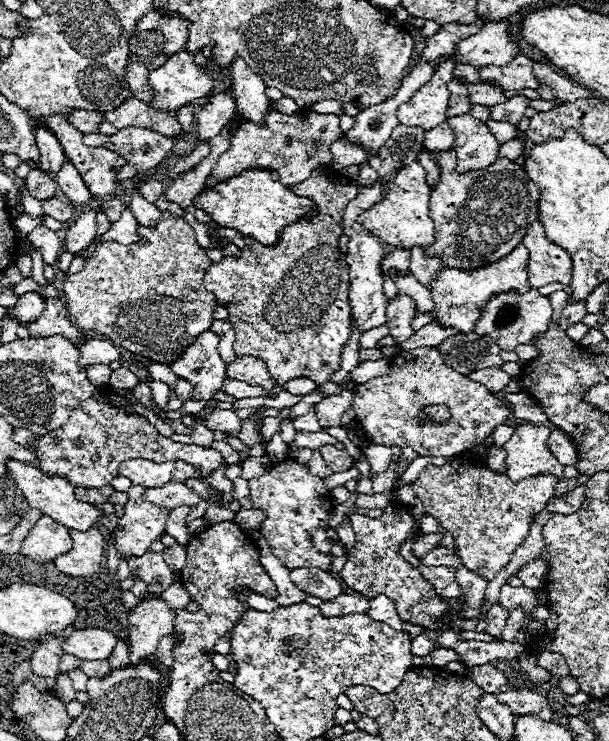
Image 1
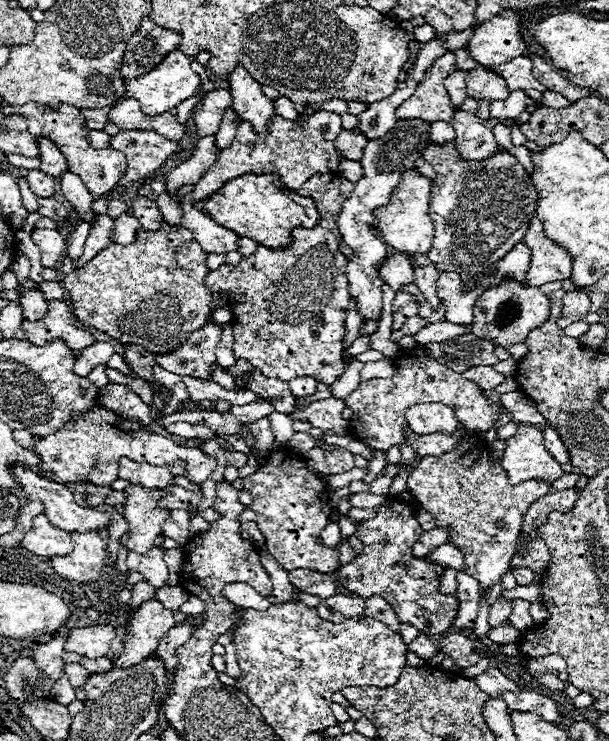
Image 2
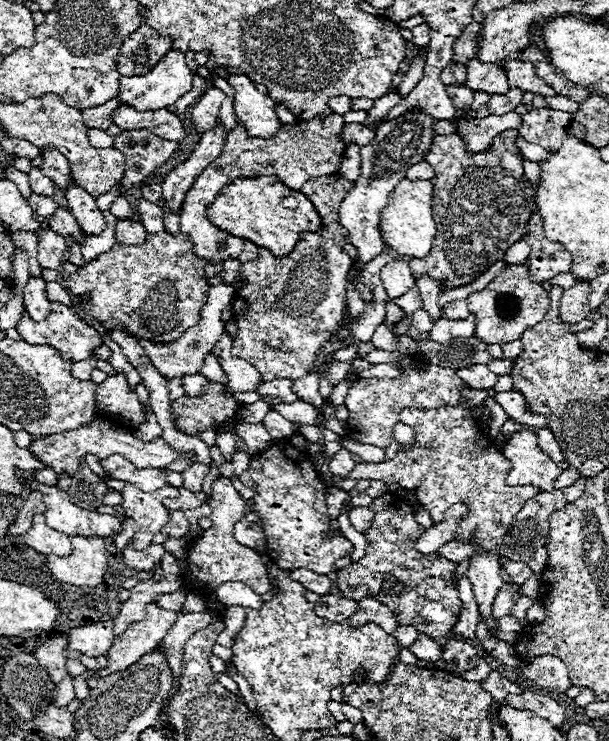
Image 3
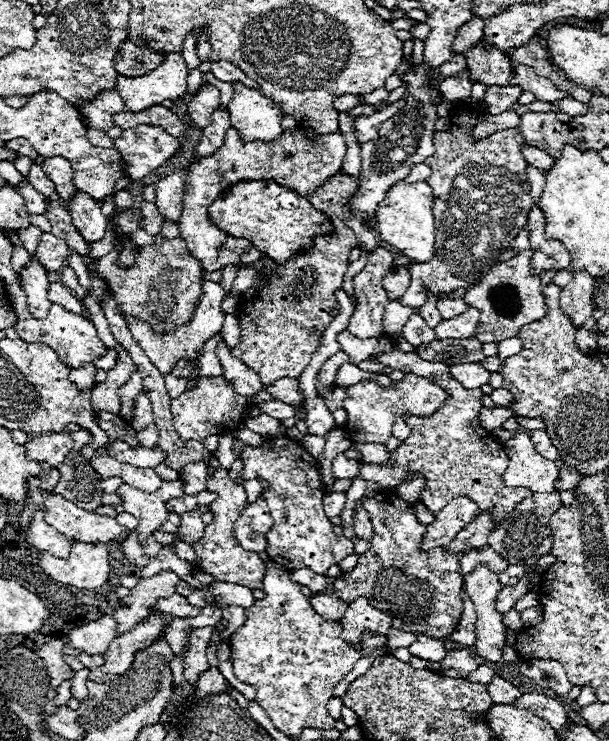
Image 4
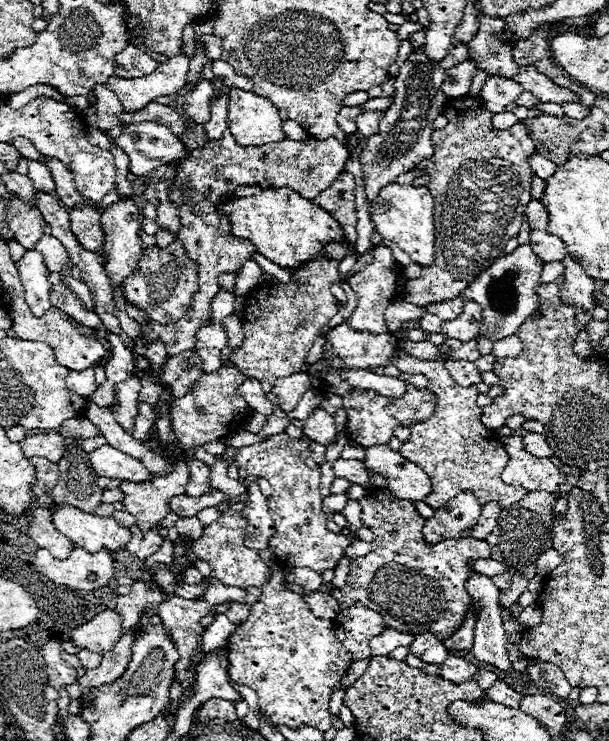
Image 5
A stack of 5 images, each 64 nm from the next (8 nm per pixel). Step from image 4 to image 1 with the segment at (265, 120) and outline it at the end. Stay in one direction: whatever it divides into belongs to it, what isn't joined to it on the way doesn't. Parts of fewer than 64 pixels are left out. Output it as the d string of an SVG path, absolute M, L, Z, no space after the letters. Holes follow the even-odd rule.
M236 58L230 70L232 96L236 100L236 114L260 124L270 112L270 98L266 96L266 84L254 74L242 58Z

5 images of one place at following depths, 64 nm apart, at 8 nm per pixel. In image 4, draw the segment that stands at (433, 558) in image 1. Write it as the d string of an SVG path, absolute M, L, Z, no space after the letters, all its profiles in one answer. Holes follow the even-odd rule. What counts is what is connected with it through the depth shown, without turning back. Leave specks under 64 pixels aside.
M482 512L472 524L468 524L458 536L456 540L452 540L450 544L446 544L448 552L460 552L466 550L468 546L484 546L488 540L490 530L496 526L496 522L492 520L492 516L488 512Z

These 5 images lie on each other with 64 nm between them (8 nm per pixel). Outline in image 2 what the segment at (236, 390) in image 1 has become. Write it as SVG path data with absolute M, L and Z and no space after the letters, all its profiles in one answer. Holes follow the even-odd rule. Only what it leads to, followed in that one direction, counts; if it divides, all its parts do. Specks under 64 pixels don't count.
M212 364L212 380L214 380L218 386L224 386L224 388L228 388L228 390L236 390L236 388L234 388L234 378L232 378L224 368L220 368L220 366L216 366L216 364Z

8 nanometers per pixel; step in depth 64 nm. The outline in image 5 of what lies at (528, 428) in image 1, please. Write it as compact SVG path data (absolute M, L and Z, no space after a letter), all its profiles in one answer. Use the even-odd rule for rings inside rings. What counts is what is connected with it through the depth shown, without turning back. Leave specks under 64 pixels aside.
M520 436L502 438L510 456L508 466L502 472L502 480L512 486L522 486L524 490L546 490L556 498L562 496L560 486L566 484L566 476L548 458L538 458L526 452L520 442Z

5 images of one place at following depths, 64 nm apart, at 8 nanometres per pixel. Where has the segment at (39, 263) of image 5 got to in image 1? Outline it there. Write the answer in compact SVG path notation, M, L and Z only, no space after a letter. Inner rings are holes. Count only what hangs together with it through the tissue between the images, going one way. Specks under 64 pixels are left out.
M26 292L18 298L18 304L10 310L22 324L34 322L44 312L44 296L38 292Z

